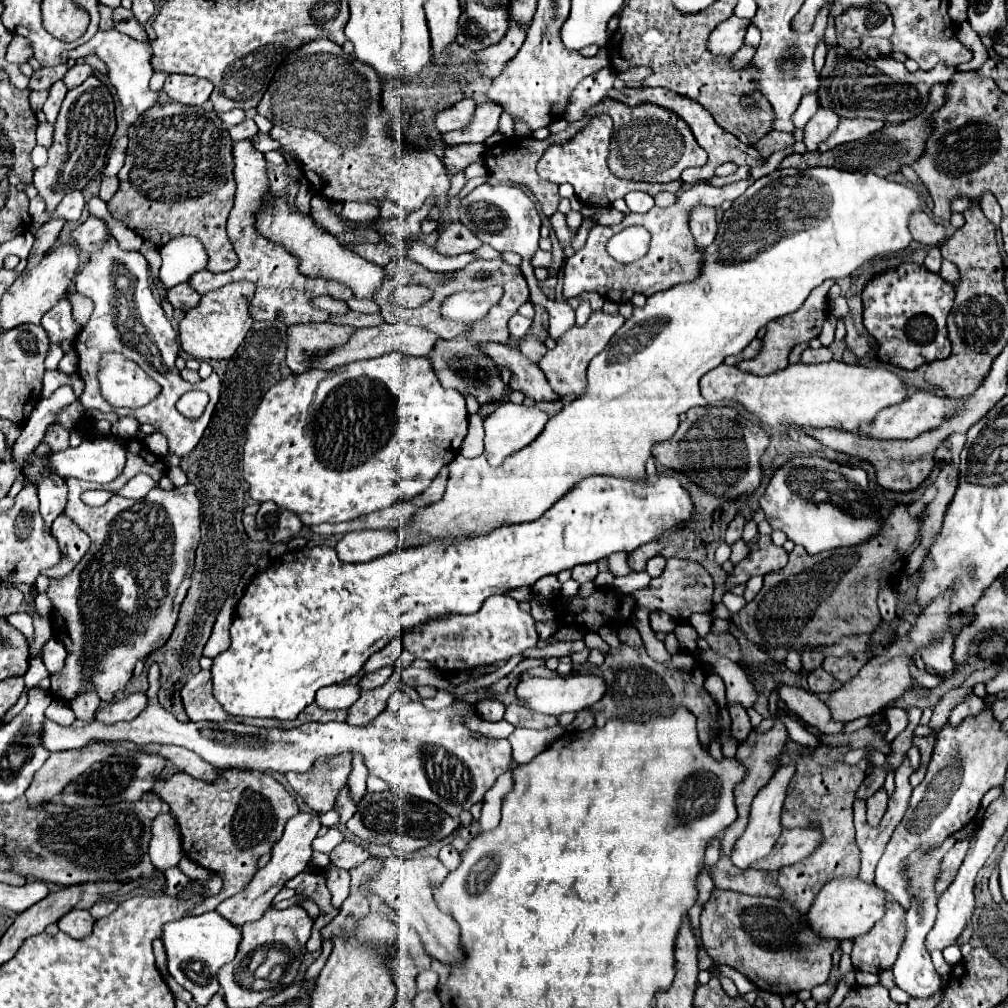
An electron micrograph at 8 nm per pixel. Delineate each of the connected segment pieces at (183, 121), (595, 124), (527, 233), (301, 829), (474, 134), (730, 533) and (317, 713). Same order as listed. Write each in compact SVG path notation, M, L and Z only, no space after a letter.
M176 101L152 105L146 113L142 113L128 129L128 153L124 167L118 173L120 187L116 195L110 199L108 209L116 219L124 219L132 231L136 231L142 239L162 247L172 237L192 235L198 237L208 251L208 269L214 273L230 271L238 265L238 257L232 249L232 243L226 233L228 213L234 201L234 157L232 157L232 137L224 129L224 123L216 111L194 109Z
M598 113L594 115L586 127L582 127L568 143L564 145L552 145L550 149L546 149L546 153L542 155L542 159L538 161L538 175L546 181L552 183L572 183L576 197L580 203L590 205L590 207L606 207L612 205L616 199L626 197L626 193L630 191L644 191L648 195L656 195L660 191L670 191L670 193L678 193L684 185L684 181L672 181L666 185L650 185L650 183L630 183L630 181L620 181L618 177L614 177L606 165L606 157L608 157L608 149L610 149L610 137L612 137L612 121L606 113Z
M486 183L476 187L468 197L464 197L460 201L460 209L458 209L458 221L462 225L466 225L480 241L488 243L490 247L494 247L496 251L514 251L518 255L522 255L522 273L528 281L530 287L530 301L534 305L546 305L546 295L542 291L542 287L538 285L538 279L534 277L534 269L530 265L530 259L534 255L534 251L538 249L538 239L540 239L540 217L538 211L532 203L532 199L514 185L504 185L504 183Z
M304 813L304 815L296 815L292 817L288 823L286 823L286 829L284 829L284 835L282 839L274 845L272 849L272 859L268 861L268 865L264 865L262 869L256 871L254 879L250 881L250 885L246 885L246 889L242 889L242 893L236 893L234 897L228 897L226 901L222 901L216 911L226 919L230 921L234 927L242 927L244 923L250 923L250 921L256 921L262 917L262 913L272 905L272 899L274 895L284 887L284 883L288 879L292 879L294 875L298 875L310 861L312 857L312 839L316 837L320 829L320 819L312 813Z
M484 101L476 107L474 117L470 119L470 125L466 129L456 129L454 133L440 135L444 145L460 145L460 143L484 143L486 137L490 137L498 129L502 109L494 105L494 101Z
M734 517L732 521L730 521L730 525L728 525L728 529L726 529L726 543L728 545L732 545L734 541L738 541L740 537L742 537L742 527L744 527L744 517Z
M316 703L308 705L296 719L294 719L294 725L302 725L310 719L316 719L316 721L346 721L348 717L348 711L346 709L338 709L338 711L326 711L316 707Z

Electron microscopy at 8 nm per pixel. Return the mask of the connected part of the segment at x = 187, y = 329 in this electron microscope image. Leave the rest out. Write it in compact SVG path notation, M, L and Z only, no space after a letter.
M248 281L228 283L220 289L204 293L194 309L188 309L178 327L180 347L198 361L220 361L232 357L238 345L244 341L248 329L252 327L252 317L248 305L254 295L254 285Z

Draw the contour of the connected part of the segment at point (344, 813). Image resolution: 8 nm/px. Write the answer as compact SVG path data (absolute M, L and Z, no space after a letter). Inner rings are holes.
M348 785L340 790L333 809L340 815L341 824L346 824L348 819L356 813L357 806L348 795Z

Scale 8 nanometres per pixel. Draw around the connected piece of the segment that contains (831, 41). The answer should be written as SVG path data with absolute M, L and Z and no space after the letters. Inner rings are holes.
M831 15L828 16L828 27L826 27L824 37L827 49L832 49L832 47L838 45L835 31L835 20Z

